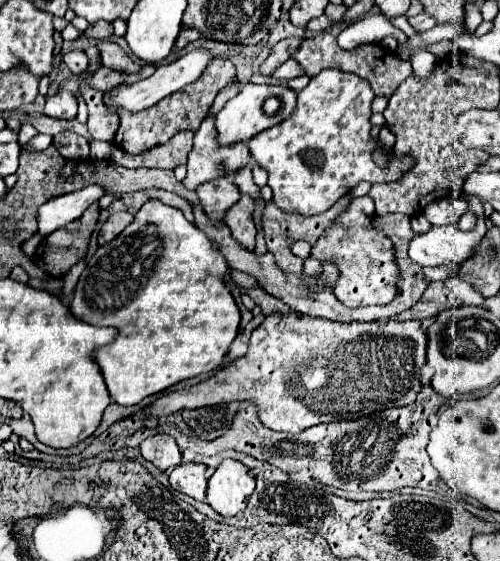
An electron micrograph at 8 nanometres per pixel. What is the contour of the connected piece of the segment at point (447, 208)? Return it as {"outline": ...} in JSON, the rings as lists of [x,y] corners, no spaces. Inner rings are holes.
{"outline":[[[461,193],[457,197],[443,197],[443,199],[429,203],[423,209],[423,215],[431,225],[445,227],[445,225],[451,225],[451,223],[457,225],[457,221],[461,219],[461,215],[465,211],[469,211],[469,203],[467,203],[467,195]]]}

